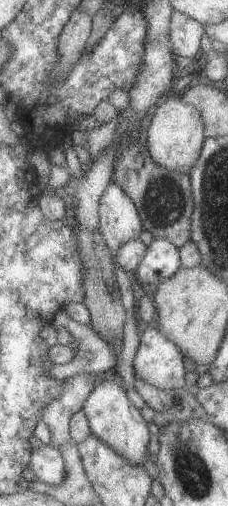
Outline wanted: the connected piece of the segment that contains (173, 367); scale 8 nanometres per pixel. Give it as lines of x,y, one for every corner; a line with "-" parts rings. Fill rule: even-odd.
151,325
140,335
140,346
134,359
137,377
158,389
186,388
185,375
191,367
177,343
161,333
157,325

